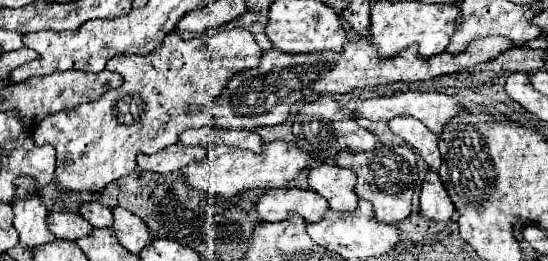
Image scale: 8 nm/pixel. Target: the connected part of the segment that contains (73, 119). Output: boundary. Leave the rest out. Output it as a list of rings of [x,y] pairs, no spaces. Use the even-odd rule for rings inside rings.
[[[234,28],[234,30],[226,30],[226,32],[218,32],[214,36],[200,36],[200,38],[194,38],[194,40],[182,40],[176,32],[170,32],[162,44],[162,48],[158,48],[158,52],[152,52],[150,56],[114,56],[108,64],[106,64],[106,70],[114,70],[118,72],[122,78],[124,78],[124,84],[122,88],[116,88],[116,90],[110,90],[106,92],[106,96],[102,96],[98,102],[90,102],[90,104],[82,104],[82,108],[74,108],[74,112],[58,112],[54,116],[48,116],[46,120],[42,120],[42,124],[38,124],[38,128],[32,132],[32,138],[34,138],[34,144],[36,146],[44,146],[44,144],[50,144],[56,148],[56,192],[100,192],[104,190],[110,182],[126,176],[128,172],[132,172],[136,168],[136,156],[138,154],[156,154],[158,150],[178,142],[178,136],[188,130],[188,128],[202,128],[202,126],[208,126],[210,124],[210,116],[202,116],[202,114],[194,114],[190,116],[190,112],[186,112],[188,106],[196,104],[196,106],[202,106],[202,104],[210,104],[210,100],[216,100],[218,98],[218,92],[222,92],[222,88],[226,86],[226,80],[230,80],[230,76],[234,76],[234,72],[242,72],[246,68],[254,68],[260,64],[260,46],[256,44],[254,40],[254,34],[250,34],[248,30],[244,28]]]

